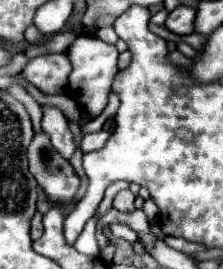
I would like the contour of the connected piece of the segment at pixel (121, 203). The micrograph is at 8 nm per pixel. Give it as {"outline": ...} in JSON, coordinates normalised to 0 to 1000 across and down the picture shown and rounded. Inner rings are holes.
{"outline":[[[543,706],[507,743],[507,773],[525,773],[534,788],[596,788],[605,781],[596,751],[605,751],[605,721],[587,706]]]}

